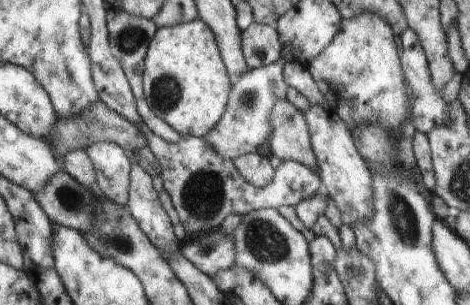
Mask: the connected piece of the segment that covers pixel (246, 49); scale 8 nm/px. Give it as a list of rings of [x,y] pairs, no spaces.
[[[253,23],[241,33],[241,37],[243,37],[243,41],[241,41],[243,57],[245,57],[249,71],[275,63],[283,53],[279,33],[273,25]]]

